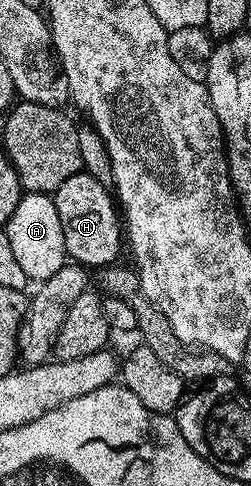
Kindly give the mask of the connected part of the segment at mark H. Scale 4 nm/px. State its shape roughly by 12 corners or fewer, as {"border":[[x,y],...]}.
{"border":[[85,169],[52,193],[67,256],[119,262],[124,227],[107,184]]}

